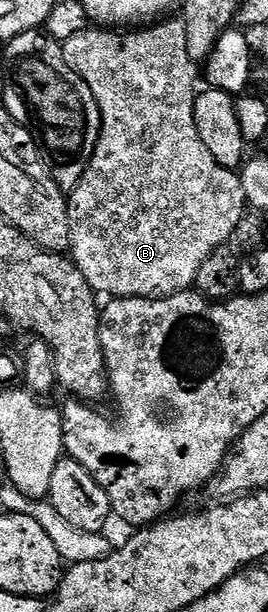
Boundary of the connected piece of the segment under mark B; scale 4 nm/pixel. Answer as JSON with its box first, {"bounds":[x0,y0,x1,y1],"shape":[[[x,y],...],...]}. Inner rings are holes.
{"bounds":[62,20,248,299],"shape":[[[162,20],[157,24],[147,25],[145,28],[134,28],[129,32],[115,32],[110,28],[91,28],[80,32],[80,36],[72,36],[72,40],[62,43],[62,51],[68,60],[68,64],[72,66],[77,74],[84,80],[84,84],[88,84],[88,88],[92,88],[92,96],[96,96],[96,104],[100,108],[100,116],[102,117],[102,131],[98,137],[96,144],[96,152],[90,161],[90,167],[84,172],[84,176],[76,184],[76,188],[69,191],[68,205],[70,207],[70,249],[72,260],[80,268],[80,272],[84,276],[84,280],[88,280],[88,284],[94,289],[95,295],[103,296],[102,294],[110,294],[111,299],[116,298],[166,298],[170,294],[178,294],[181,290],[188,290],[194,286],[196,276],[200,272],[200,264],[204,264],[204,260],[208,260],[208,256],[212,256],[212,252],[216,252],[221,246],[227,245],[231,240],[230,237],[234,234],[234,229],[242,222],[242,217],[248,213],[248,205],[242,187],[240,177],[235,171],[224,168],[220,164],[216,164],[216,159],[213,158],[212,152],[208,152],[208,148],[204,145],[204,140],[200,140],[200,132],[196,132],[196,116],[194,115],[194,100],[196,97],[196,89],[194,90],[194,70],[195,63],[190,61],[188,56],[188,36],[186,35],[185,21],[166,22],[170,20]]]}

